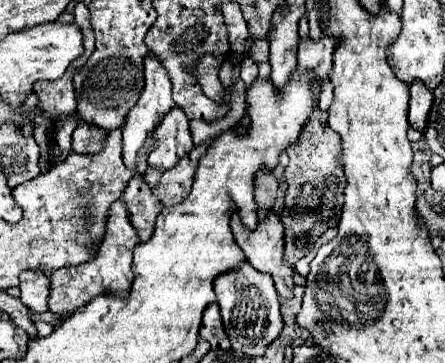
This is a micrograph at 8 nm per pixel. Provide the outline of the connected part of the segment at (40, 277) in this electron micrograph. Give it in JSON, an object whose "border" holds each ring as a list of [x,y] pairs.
{"border":[[[24,272],[20,274],[20,300],[32,312],[48,310],[48,276],[44,272]]]}

